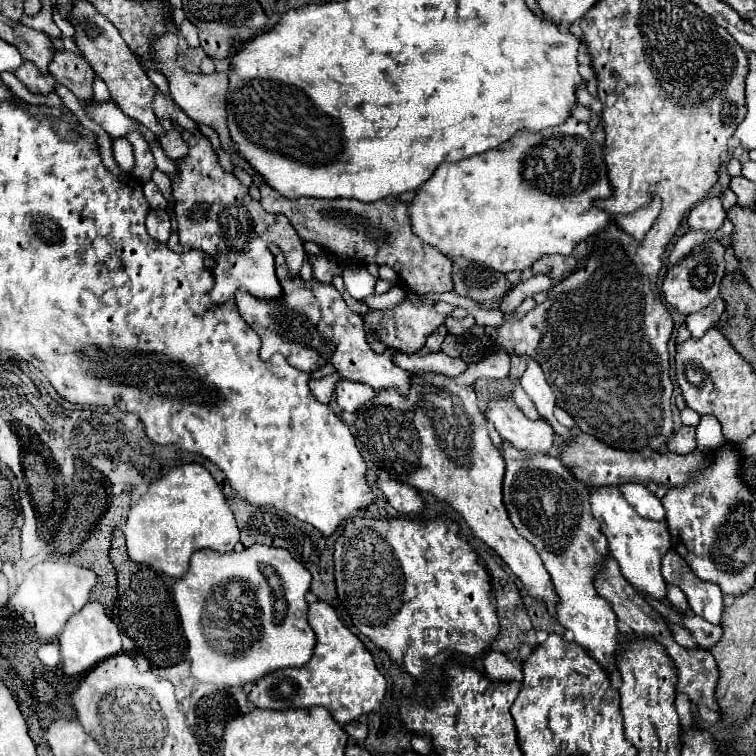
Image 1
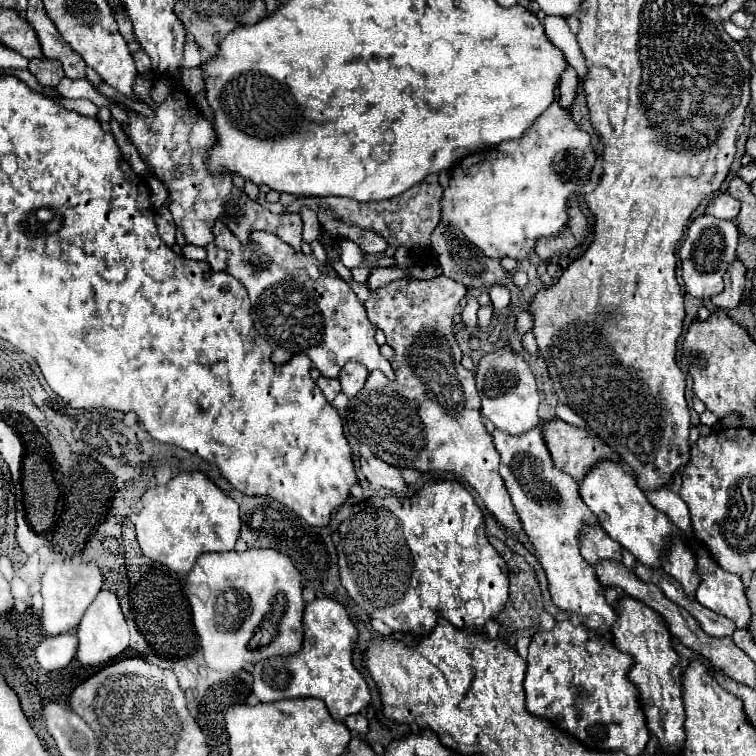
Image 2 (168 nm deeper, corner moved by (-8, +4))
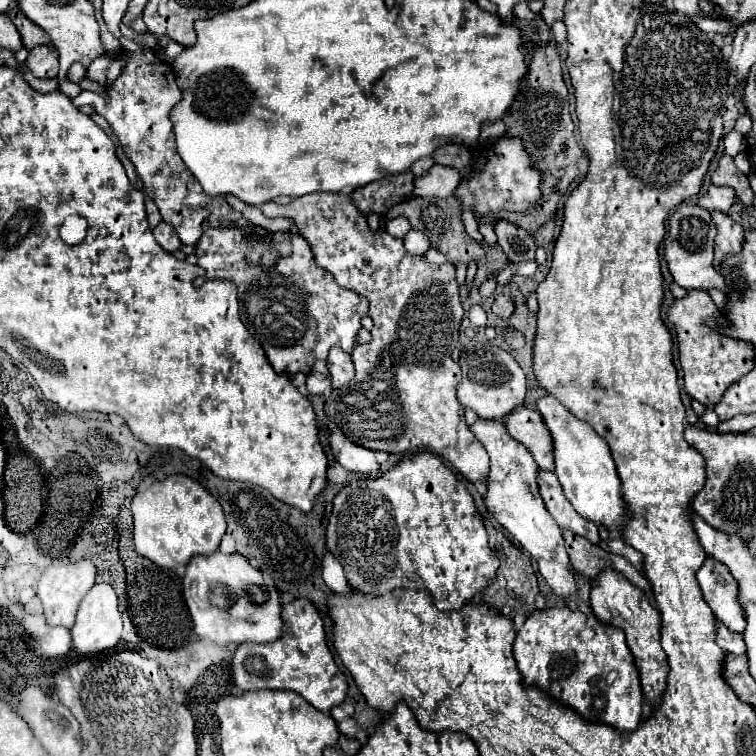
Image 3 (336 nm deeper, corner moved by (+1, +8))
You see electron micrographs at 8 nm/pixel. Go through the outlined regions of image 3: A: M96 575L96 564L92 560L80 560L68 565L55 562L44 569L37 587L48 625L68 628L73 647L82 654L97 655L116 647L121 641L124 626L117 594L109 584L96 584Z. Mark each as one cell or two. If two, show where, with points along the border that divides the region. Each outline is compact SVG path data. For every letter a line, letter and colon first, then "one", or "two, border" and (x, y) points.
A: two, border (95, 584), (80, 600), (74, 623), (70, 629)

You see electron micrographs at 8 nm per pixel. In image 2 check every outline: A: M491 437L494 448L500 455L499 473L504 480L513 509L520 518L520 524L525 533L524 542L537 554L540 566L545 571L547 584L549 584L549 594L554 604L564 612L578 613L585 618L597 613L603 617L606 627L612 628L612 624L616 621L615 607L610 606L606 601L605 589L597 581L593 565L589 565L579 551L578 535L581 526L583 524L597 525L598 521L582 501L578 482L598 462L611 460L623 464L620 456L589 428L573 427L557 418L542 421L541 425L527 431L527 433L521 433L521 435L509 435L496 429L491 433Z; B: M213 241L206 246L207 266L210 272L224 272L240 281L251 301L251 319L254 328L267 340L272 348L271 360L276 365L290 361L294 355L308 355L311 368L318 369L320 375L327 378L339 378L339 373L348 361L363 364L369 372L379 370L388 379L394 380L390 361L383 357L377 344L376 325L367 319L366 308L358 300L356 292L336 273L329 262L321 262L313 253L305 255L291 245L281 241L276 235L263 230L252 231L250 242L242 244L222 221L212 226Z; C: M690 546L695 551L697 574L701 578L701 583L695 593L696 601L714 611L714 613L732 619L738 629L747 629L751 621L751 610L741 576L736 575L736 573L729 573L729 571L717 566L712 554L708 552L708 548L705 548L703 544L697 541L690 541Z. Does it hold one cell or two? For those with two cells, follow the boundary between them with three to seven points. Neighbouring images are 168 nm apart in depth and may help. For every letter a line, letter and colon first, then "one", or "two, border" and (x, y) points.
A: two, border (541, 424), (543, 442), (546, 445), (551, 461), (577, 482)
B: one
C: one

